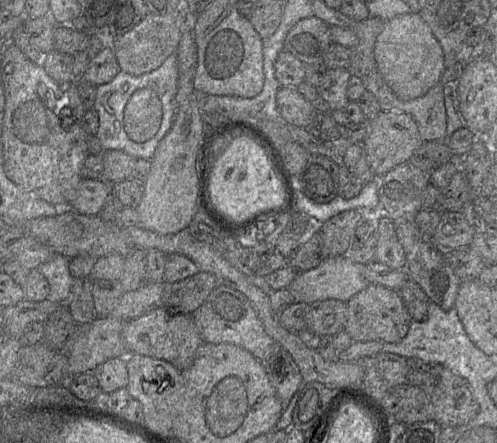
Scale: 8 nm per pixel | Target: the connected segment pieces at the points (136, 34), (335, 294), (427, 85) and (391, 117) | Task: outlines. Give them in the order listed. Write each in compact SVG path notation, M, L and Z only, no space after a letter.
M182 6L166 15L147 14L134 28L115 38L112 41L112 48L120 71L131 75L142 75L160 67L178 47L182 23L185 21L185 11L185 7Z
M346 255L327 257L317 267L297 273L287 287L294 302L312 304L317 301L335 299L347 303L354 295L369 285L365 278L365 265L356 263Z
M415 12L386 21L374 49L377 67L392 92L409 101L425 95L441 82L446 69L443 49L423 18Z
M382 111L368 122L368 134L364 139L364 144L367 161L376 177L384 176L398 165L409 162L424 143L416 121L405 112Z

